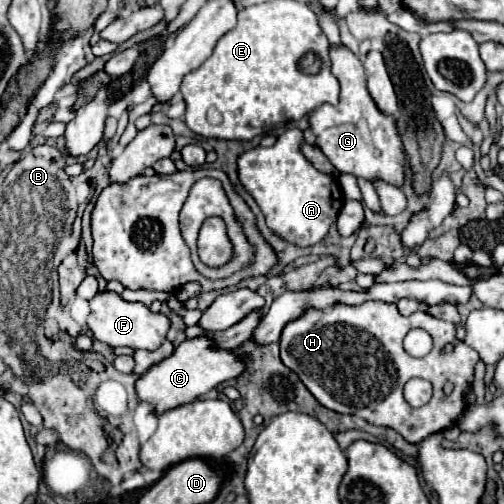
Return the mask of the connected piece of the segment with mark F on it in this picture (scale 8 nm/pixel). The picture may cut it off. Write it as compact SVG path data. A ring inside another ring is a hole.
M99 292L91 302L91 314L87 318L87 326L91 328L93 336L107 346L129 346L133 350L157 350L171 328L171 318L165 314L151 312L145 304L139 302L125 302L115 292Z

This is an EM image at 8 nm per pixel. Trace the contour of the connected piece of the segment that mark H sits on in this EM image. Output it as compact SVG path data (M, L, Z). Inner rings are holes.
M369 300L369 302L357 304L357 306L333 304L323 310L307 308L299 318L287 322L287 326L281 332L279 346L281 346L283 364L299 376L299 380L307 386L307 390L315 396L315 400L319 404L323 404L325 408L339 412L339 414L355 414L375 426L393 428L411 444L417 444L425 436L431 436L433 432L441 432L447 426L453 426L457 422L457 416L461 416L461 412L465 410L465 388L467 388L469 380L473 380L473 366L479 360L479 356L477 356L477 352L473 352L473 348L469 348L463 342L457 342L455 324L433 318L427 312L415 312L413 316L401 316L397 312L395 304L377 302L377 300ZM411 328L423 328L433 338L433 352L427 354L425 358L411 358L403 350L403 338ZM447 344L455 344L455 350L451 354L443 352L443 348ZM411 378L425 378L433 384L433 398L431 398L431 402L427 402L421 408L411 408L407 404L407 400L403 398L403 386ZM445 382L455 384L455 388L449 396L443 396Z

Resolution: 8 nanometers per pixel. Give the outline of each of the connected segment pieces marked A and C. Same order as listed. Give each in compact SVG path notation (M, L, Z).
M289 128L277 138L275 146L257 146L243 152L237 158L237 174L243 188L261 208L267 226L285 242L303 248L319 244L329 234L329 228L337 222L343 208L343 194L333 176L319 172L311 162L307 162L301 154L301 144L303 132L299 128Z
M205 336L185 340L173 352L173 356L169 356L161 364L153 366L147 374L143 374L137 380L135 388L137 388L139 400L153 404L155 410L159 414L163 414L169 408L175 408L175 406L181 406L185 402L191 402L191 400L199 398L201 394L209 392L211 388L215 388L217 384L221 384L225 380L237 378L241 374L241 368L245 368L245 362L235 352L213 350L211 344L213 342L209 338L205 338Z

